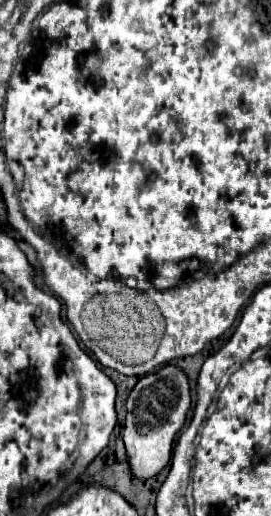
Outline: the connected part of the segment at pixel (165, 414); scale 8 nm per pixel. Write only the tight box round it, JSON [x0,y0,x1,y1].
[122,366,190,480]

